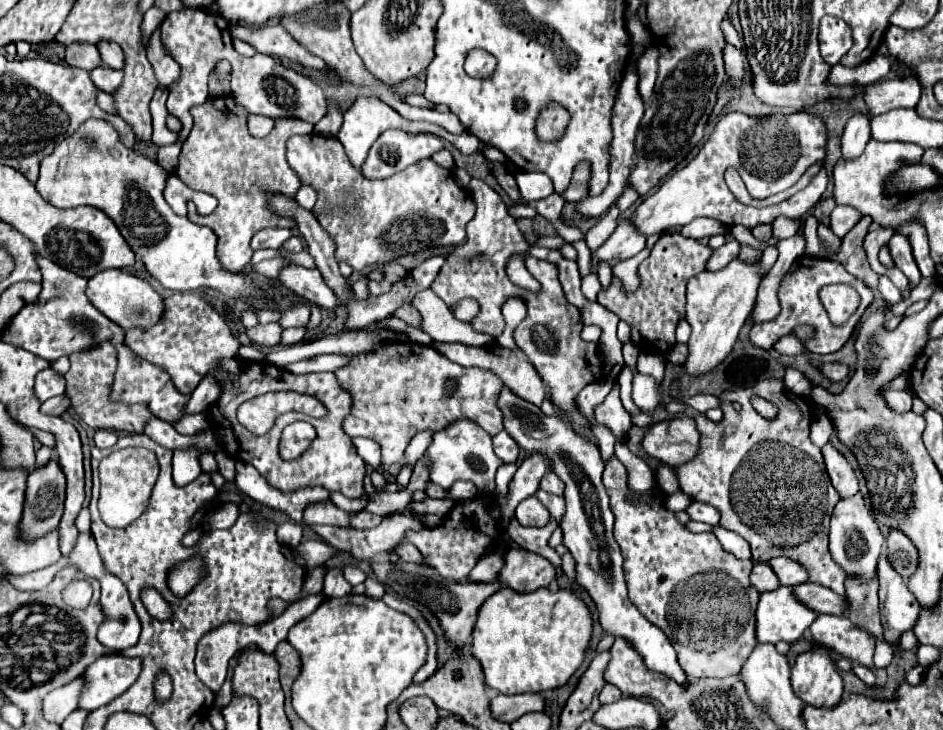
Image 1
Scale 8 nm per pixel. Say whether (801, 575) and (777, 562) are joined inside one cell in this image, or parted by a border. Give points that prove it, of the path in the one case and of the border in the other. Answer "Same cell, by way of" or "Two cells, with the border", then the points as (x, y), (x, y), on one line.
Same cell, by way of (786, 571)

